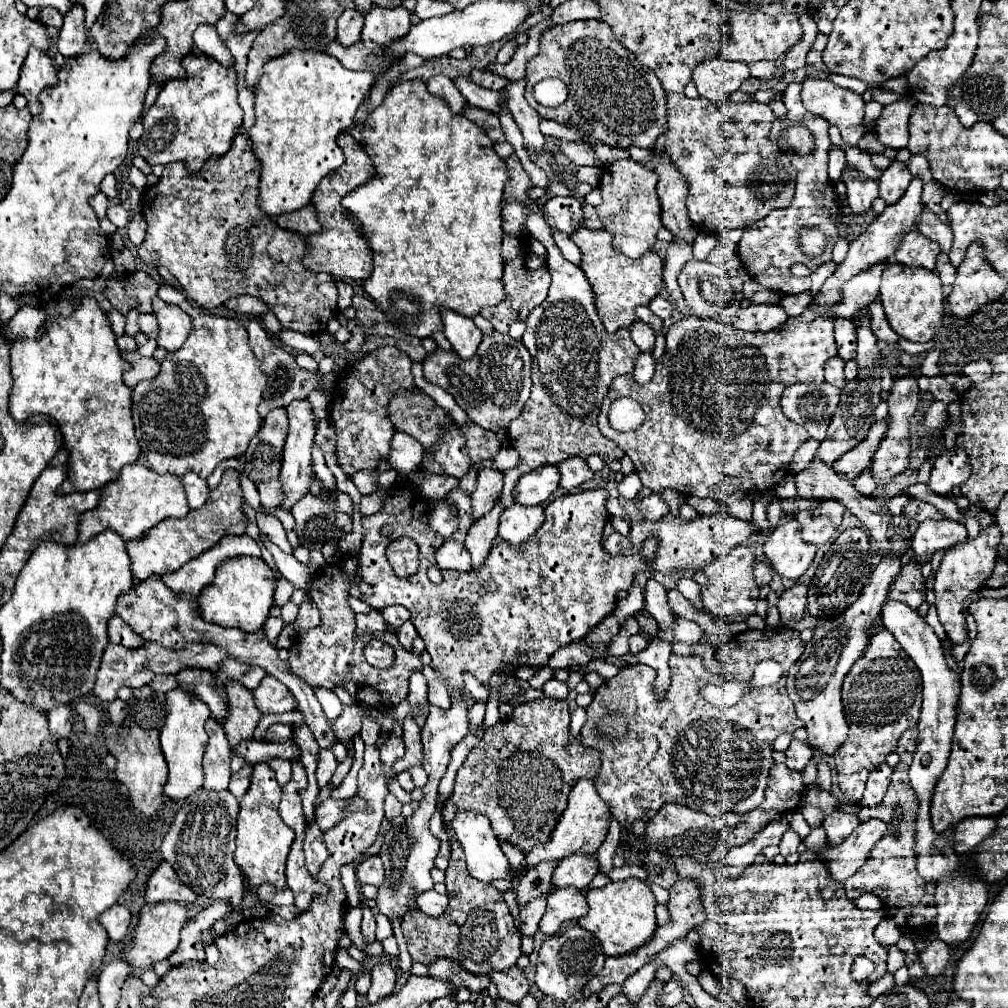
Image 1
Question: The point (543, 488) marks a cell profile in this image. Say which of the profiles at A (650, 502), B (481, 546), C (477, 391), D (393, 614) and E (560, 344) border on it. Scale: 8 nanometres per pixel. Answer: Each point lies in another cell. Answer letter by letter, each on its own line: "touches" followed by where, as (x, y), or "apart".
A: apart
B: apart
C: apart
D: apart
E: touches (526, 473)

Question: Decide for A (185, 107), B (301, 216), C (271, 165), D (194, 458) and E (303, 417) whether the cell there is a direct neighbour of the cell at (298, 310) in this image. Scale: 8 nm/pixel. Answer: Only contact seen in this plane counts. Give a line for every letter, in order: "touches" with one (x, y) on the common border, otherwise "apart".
A: touches (206, 161)
B: touches (288, 229)
C: touches (260, 177)
D: touches (192, 300)
E: apart

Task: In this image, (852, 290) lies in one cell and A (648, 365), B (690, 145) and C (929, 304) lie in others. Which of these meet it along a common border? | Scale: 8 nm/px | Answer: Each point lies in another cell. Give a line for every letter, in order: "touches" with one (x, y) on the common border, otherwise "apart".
A: apart
B: apart
C: touches (880, 279)

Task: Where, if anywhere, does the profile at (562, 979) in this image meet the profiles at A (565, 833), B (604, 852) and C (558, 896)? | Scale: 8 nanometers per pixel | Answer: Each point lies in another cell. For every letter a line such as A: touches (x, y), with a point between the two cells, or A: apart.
A: apart
B: apart
C: touches (561, 926)

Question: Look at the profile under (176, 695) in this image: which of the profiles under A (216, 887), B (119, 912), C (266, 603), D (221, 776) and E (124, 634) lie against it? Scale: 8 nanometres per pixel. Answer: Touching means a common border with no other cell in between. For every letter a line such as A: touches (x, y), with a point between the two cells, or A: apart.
A: touches (192, 794)
B: apart
C: apart
D: touches (205, 750)
E: apart

